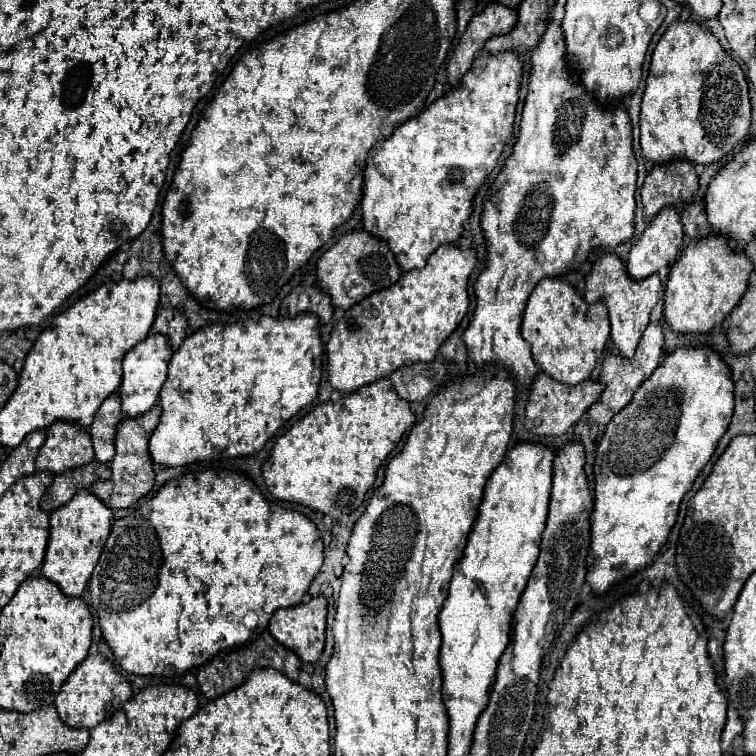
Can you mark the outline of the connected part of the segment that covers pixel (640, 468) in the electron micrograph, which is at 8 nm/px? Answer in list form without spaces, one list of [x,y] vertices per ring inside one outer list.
[[[682,347],[664,357],[662,365],[636,389],[632,401],[612,417],[596,449],[594,463],[594,509],[590,515],[590,553],[586,581],[594,595],[604,595],[610,587],[652,565],[656,553],[666,543],[682,497],[692,487],[696,475],[710,461],[718,439],[726,433],[734,411],[734,383],[728,365],[706,347]]]

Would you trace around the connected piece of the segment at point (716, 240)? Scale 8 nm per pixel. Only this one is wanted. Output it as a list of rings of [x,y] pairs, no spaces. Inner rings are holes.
[[[710,235],[708,239],[690,241],[682,257],[670,269],[664,293],[664,319],[674,333],[710,333],[720,327],[728,313],[740,303],[748,279],[752,273],[752,263],[744,253],[734,253],[728,241],[720,235]]]

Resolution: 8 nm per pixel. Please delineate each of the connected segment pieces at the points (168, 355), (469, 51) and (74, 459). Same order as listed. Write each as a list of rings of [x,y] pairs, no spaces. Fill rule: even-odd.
[[[162,333],[146,337],[142,343],[134,345],[128,351],[128,355],[124,357],[124,363],[122,363],[124,375],[122,375],[122,383],[120,383],[120,399],[122,399],[124,415],[142,415],[156,405],[160,387],[164,385],[166,375],[168,375],[168,363],[172,359],[172,353],[174,353],[174,349],[170,345],[170,339]]]
[[[494,3],[494,7],[484,7],[482,11],[476,11],[456,51],[448,59],[448,83],[456,85],[462,79],[462,75],[472,67],[472,61],[476,53],[484,47],[484,43],[492,35],[510,31],[510,27],[514,27],[516,21],[518,21],[518,11],[502,7],[502,3]]]
[[[58,421],[52,423],[46,433],[46,443],[40,447],[36,457],[38,471],[62,473],[94,459],[94,447],[90,443],[88,429],[68,421]]]

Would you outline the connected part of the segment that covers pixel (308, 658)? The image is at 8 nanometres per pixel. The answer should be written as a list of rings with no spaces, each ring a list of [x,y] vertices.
[[[316,595],[308,603],[300,603],[290,609],[278,609],[272,615],[268,629],[302,661],[314,663],[324,649],[326,597]]]

